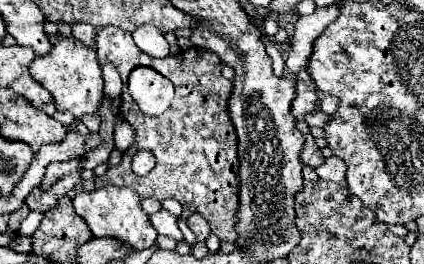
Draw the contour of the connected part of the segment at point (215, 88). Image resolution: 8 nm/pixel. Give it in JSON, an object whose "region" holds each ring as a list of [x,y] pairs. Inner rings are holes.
{"region":[[[103,27],[97,31],[97,57],[103,65],[111,61],[123,81],[123,105],[121,115],[133,125],[137,139],[133,147],[123,153],[123,161],[117,167],[109,167],[105,175],[95,177],[95,187],[129,187],[141,199],[153,197],[157,201],[177,199],[181,205],[193,205],[199,215],[209,221],[211,231],[221,241],[237,241],[241,235],[235,231],[237,209],[239,209],[239,153],[237,153],[237,133],[229,117],[229,97],[233,91],[233,81],[223,77],[221,61],[215,53],[191,47],[179,55],[169,55],[161,61],[145,55],[133,41],[133,37],[117,27]],[[149,65],[163,73],[175,85],[175,103],[159,117],[149,117],[131,105],[131,95],[127,91],[127,77],[135,67]],[[139,151],[151,151],[157,159],[153,171],[145,177],[131,173],[131,161]]]}

